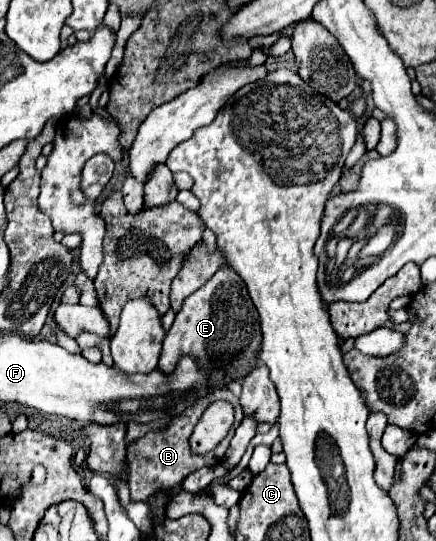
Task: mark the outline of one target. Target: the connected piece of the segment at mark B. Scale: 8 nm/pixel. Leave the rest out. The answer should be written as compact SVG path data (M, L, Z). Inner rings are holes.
M212 388L210 394L198 398L190 408L186 408L186 412L182 412L180 416L176 416L166 430L162 432L150 432L146 434L144 438L140 438L138 442L134 444L128 444L128 486L130 490L130 496L133 501L147 501L148 497L152 495L160 488L172 488L174 484L180 484L188 474L196 472L198 468L202 466L216 466L220 460L214 456L214 452L208 452L208 454L192 454L190 450L190 434L194 430L194 426L198 424L202 412L208 408L210 402L214 400L228 400L232 406L234 406L234 424L226 436L226 440L222 440L218 444L220 450L226 450L228 448L228 442L232 440L236 428L240 426L244 414L242 414L242 406L238 402L238 398L228 390L228 388Z

